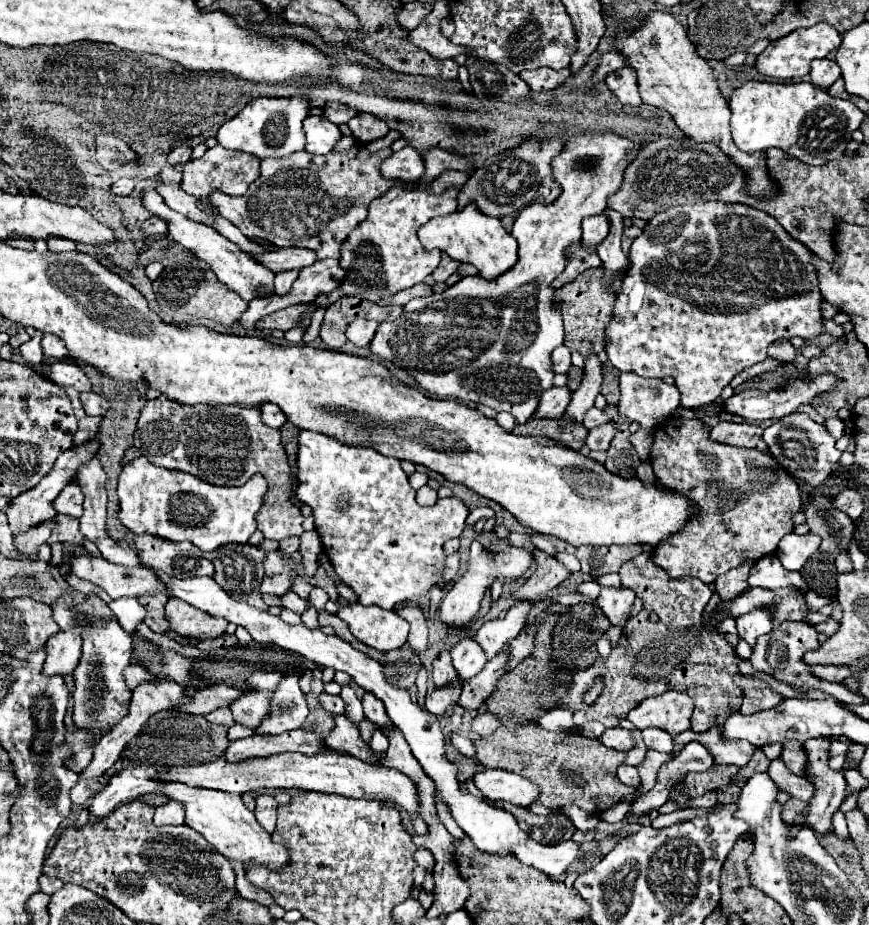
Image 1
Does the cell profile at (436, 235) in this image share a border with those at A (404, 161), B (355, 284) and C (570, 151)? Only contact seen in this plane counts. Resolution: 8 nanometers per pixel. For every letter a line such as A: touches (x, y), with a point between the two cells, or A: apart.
A: apart
B: touches (425, 223)
C: touches (510, 267)

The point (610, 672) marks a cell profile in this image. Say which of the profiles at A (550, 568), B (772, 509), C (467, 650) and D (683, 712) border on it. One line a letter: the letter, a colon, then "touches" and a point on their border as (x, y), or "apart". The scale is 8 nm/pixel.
A: apart
B: touches (678, 577)
C: apart
D: touches (664, 693)

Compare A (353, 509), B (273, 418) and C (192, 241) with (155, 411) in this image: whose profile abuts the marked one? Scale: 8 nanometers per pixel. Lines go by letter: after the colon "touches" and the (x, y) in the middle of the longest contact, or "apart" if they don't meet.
A: touches (293, 484)
B: touches (263, 422)
C: apart

